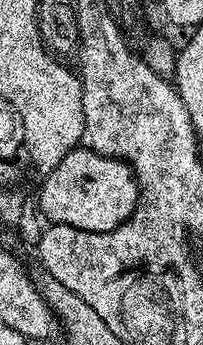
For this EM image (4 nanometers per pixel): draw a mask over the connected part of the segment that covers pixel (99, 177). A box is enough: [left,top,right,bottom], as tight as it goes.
[62,147,140,233]

